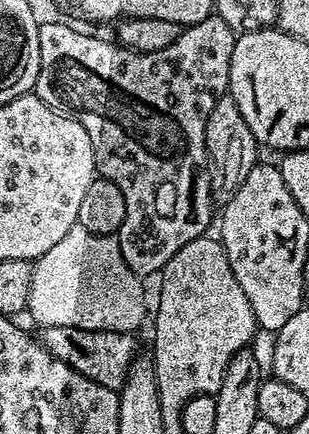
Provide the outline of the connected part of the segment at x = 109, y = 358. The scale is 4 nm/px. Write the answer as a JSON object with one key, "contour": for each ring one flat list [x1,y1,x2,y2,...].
{"contour":[[44,326,41,330,43,347,53,356,57,356,57,360,81,372,81,376,116,392,122,388,127,378,127,369,137,356,135,342,131,338,134,337,130,333,118,330,86,330,64,326]]}

